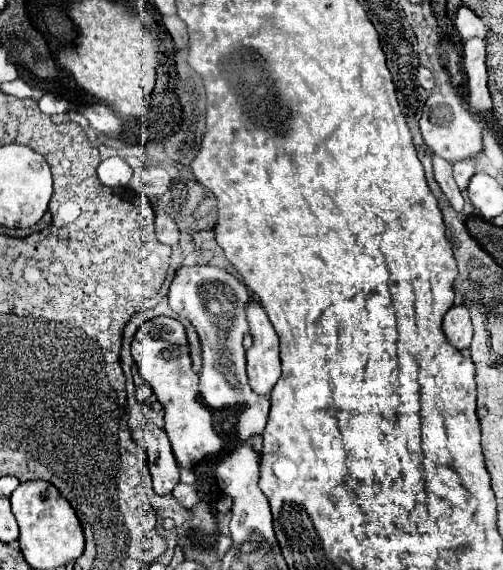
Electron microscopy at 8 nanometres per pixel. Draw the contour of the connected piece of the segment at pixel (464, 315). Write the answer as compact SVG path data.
M451 306L449 312L443 318L443 334L447 336L449 344L453 344L459 350L469 348L473 338L471 318L469 310L465 306Z

